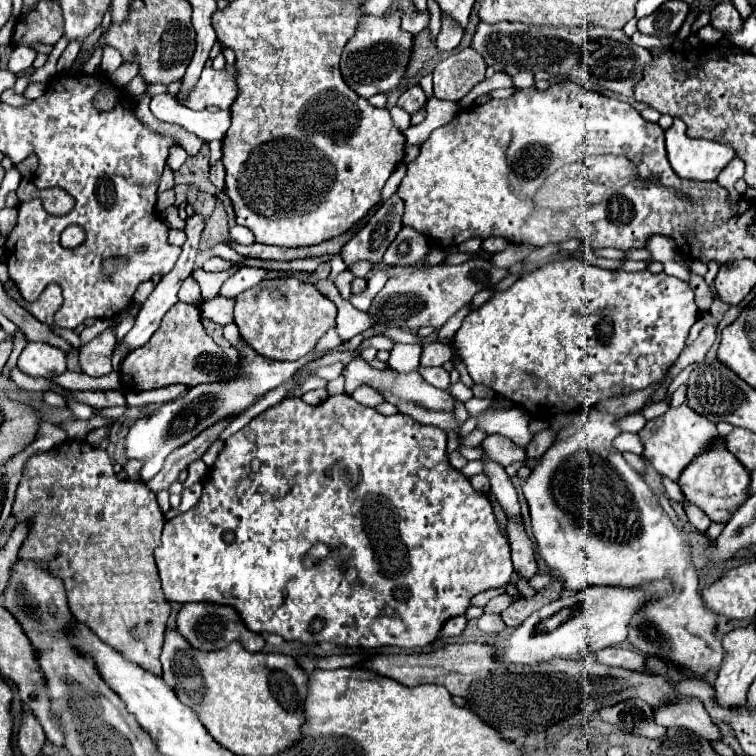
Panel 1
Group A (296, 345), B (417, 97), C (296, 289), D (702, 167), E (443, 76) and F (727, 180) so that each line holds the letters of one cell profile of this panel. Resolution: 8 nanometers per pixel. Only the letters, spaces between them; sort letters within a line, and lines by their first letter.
A C
B
D
E
F

